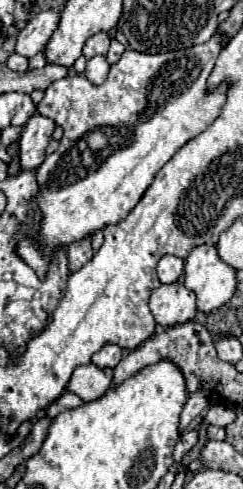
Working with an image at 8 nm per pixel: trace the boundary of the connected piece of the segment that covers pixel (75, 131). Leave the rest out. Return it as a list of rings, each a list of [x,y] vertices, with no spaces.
[[[215,34],[205,44],[167,54],[143,54],[127,48],[121,60],[111,66],[109,78],[101,86],[91,84],[83,74],[69,72],[47,88],[45,100],[39,102],[39,114],[53,118],[55,124],[63,128],[63,138],[59,148],[37,168],[37,182],[41,186],[37,202],[43,210],[41,242],[45,244],[45,252],[41,254],[31,240],[21,240],[17,244],[19,256],[39,274],[39,278],[45,278],[49,250],[53,246],[69,246],[71,242],[93,234],[97,228],[123,220],[141,200],[143,192],[153,182],[155,172],[165,166],[187,140],[201,134],[217,118],[225,104],[225,84],[219,92],[211,94],[207,92],[205,82],[219,56],[219,40],[221,36]]]

